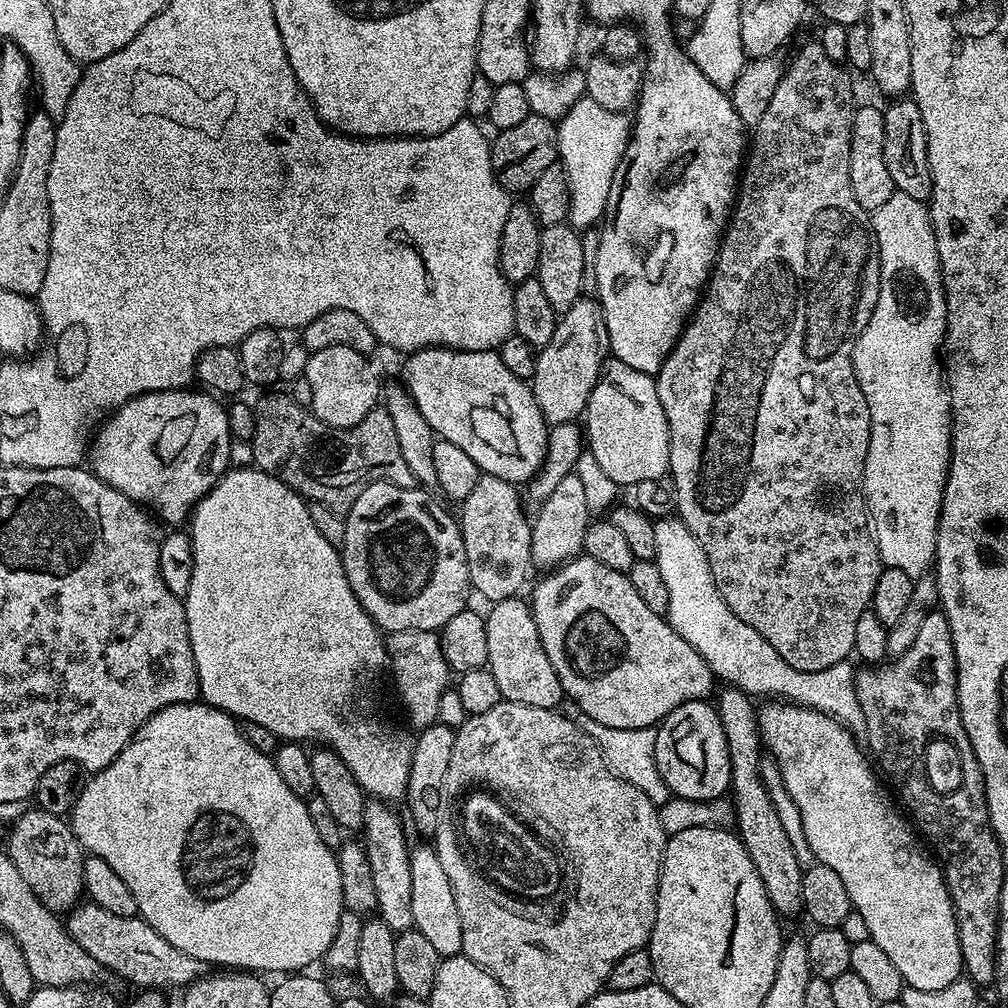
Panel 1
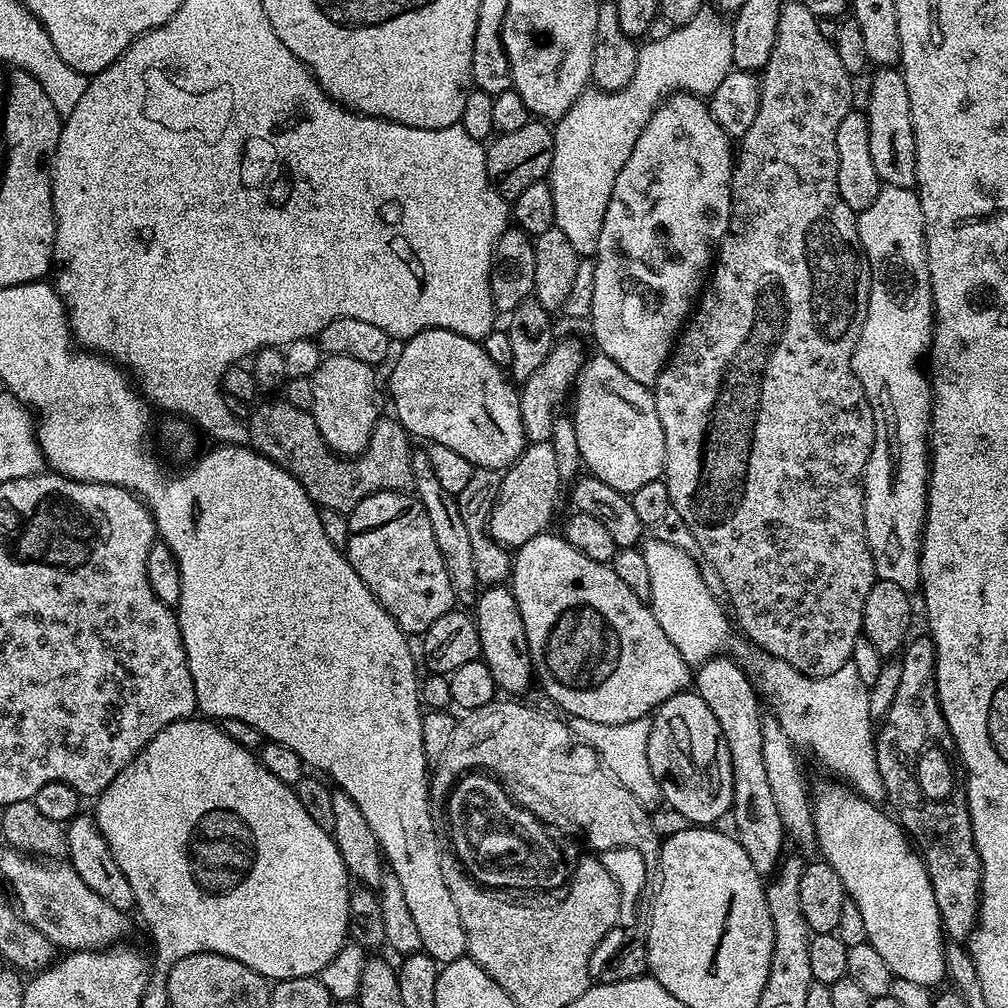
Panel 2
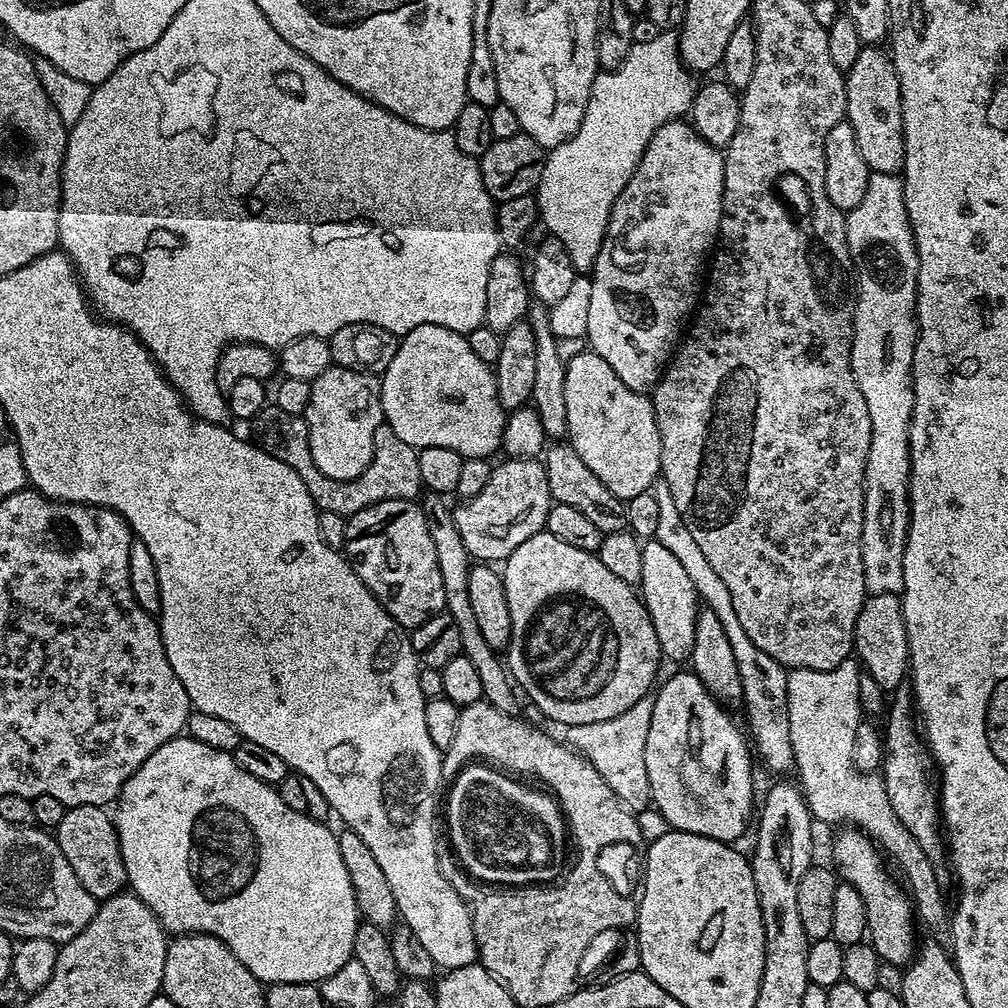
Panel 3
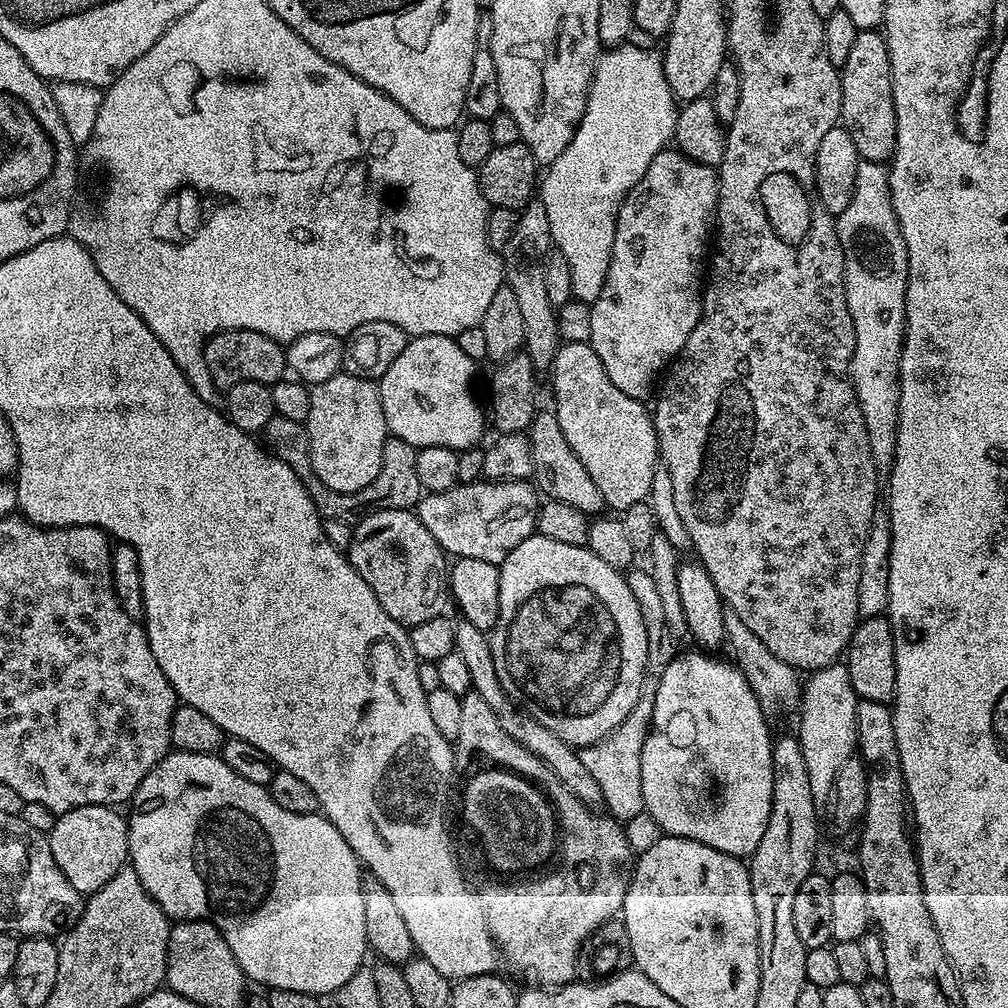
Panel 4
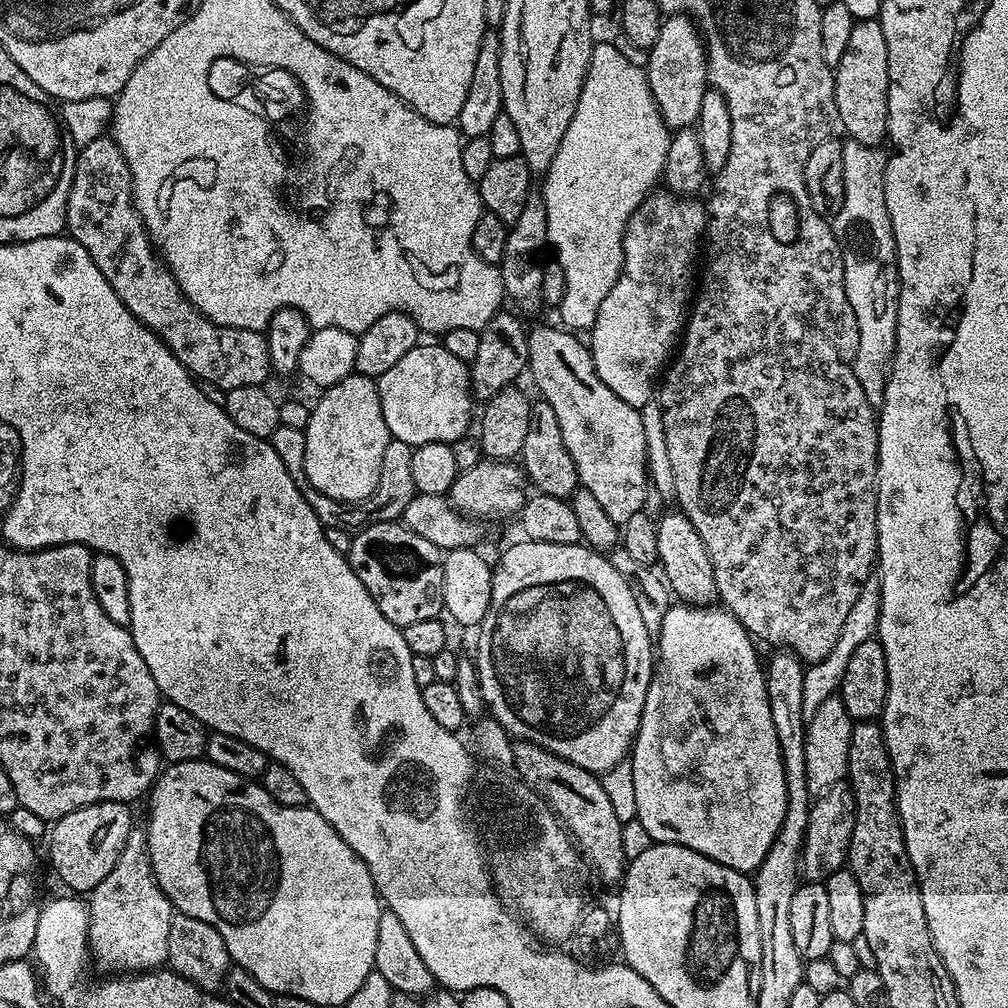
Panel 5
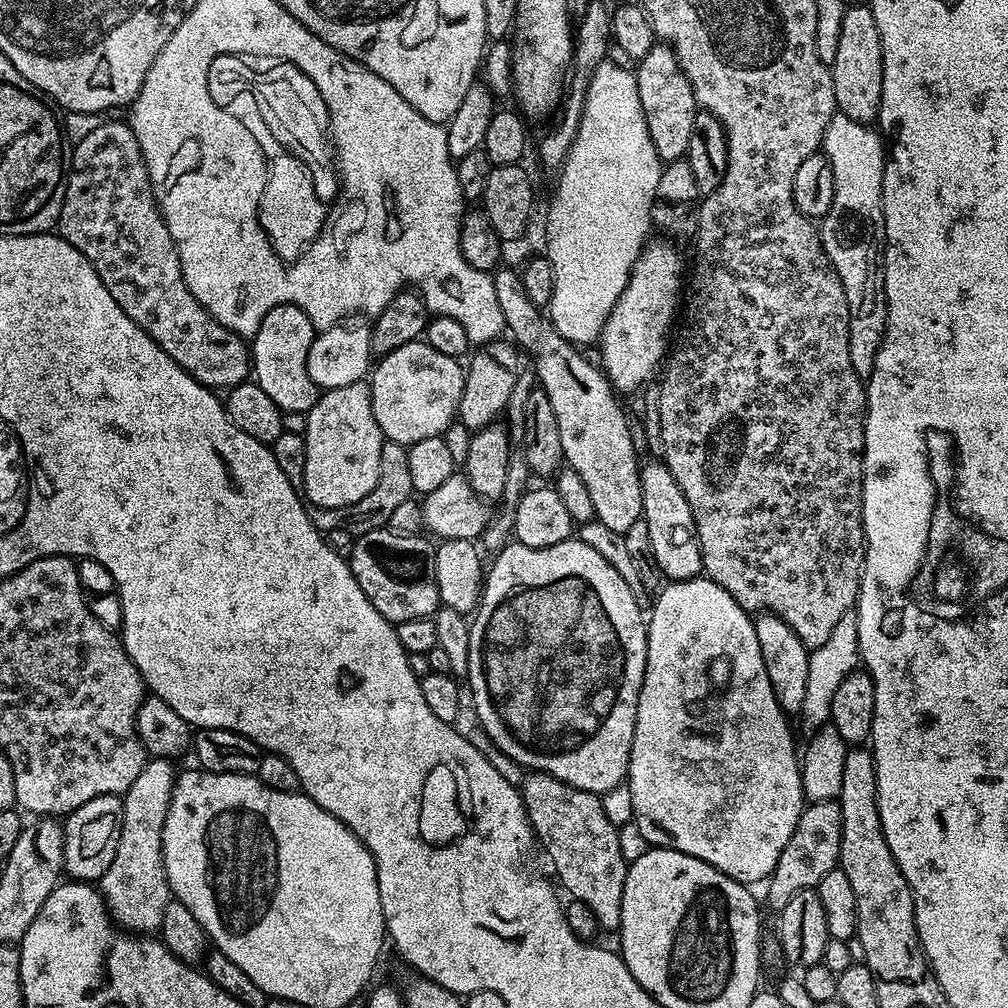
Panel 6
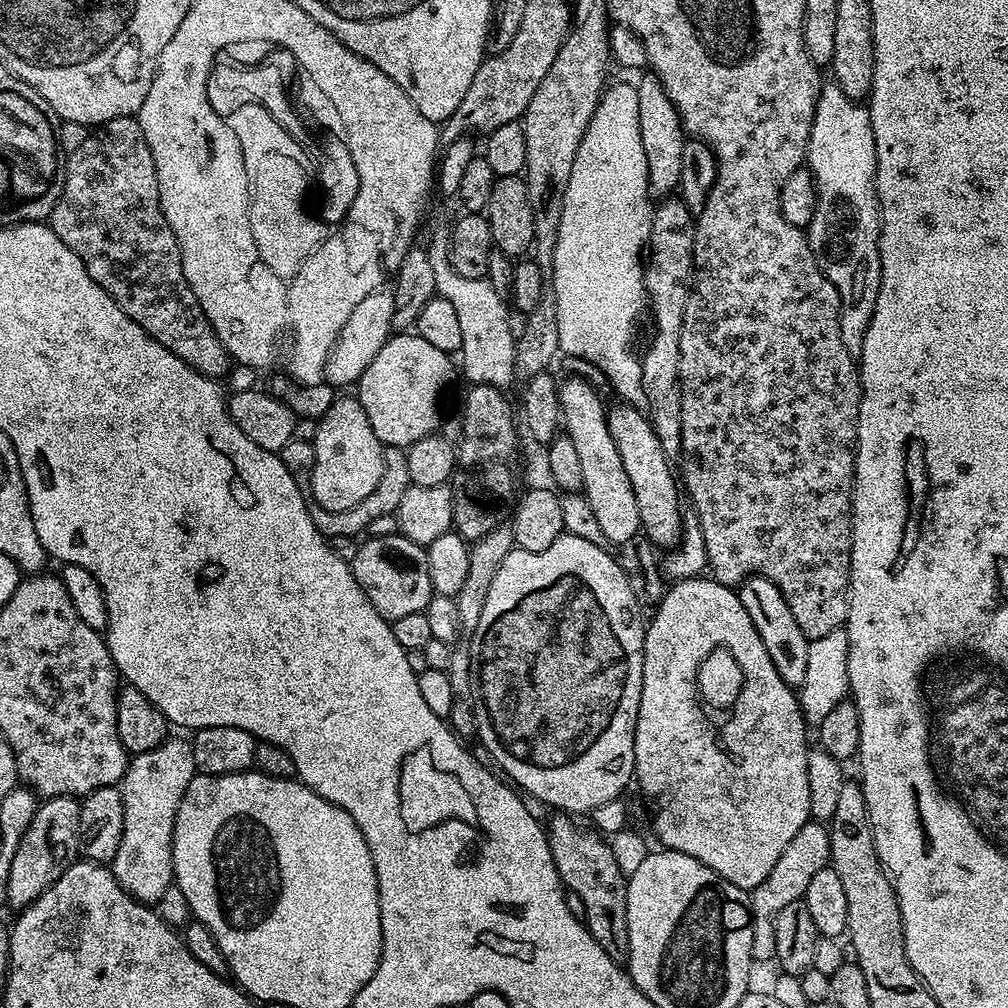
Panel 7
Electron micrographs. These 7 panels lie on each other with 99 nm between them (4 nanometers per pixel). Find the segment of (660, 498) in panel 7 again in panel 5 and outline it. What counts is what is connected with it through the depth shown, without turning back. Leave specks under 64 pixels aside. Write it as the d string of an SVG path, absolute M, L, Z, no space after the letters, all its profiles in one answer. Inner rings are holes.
M679 510L668 512L656 520L658 530L658 568L673 597L677 601L697 606L708 606L717 599L714 582L714 566L710 566L710 554L706 554L706 542L698 538L698 530L690 526Z

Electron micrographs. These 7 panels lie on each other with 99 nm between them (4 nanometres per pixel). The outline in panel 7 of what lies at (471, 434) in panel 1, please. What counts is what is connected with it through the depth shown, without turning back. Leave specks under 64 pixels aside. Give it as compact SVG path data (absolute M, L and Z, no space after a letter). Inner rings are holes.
M393 334L378 350L374 360L366 366L360 379L354 384L354 395L359 400L362 410L370 418L370 426L374 426L374 434L378 434L380 443L394 448L407 449L408 445L418 442L418 438L426 438L437 431L442 420L440 412L440 391L452 372L453 357L447 352L430 346L426 338L415 334Z

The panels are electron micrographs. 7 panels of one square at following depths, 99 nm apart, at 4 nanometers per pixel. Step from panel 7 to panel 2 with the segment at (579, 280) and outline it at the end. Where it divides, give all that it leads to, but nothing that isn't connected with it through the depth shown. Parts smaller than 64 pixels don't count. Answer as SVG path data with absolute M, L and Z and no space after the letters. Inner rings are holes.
M702 10L689 24L673 27L671 30L668 30L672 32L666 33L665 36L658 37L657 40L649 39L647 42L644 42L649 42L649 44L641 43L638 48L638 66L634 70L634 78L630 78L630 83L622 90L618 90L617 92L603 92L601 88L589 86L585 88L584 93L576 99L574 106L570 106L570 110L568 110L560 120L555 121L553 127L553 136L555 138L554 158L552 159L551 170L548 175L551 193L554 194L555 227L558 227L566 234L566 238L570 240L570 246L574 246L574 250L581 258L591 257L596 251L596 247L598 246L598 234L602 234L602 222L606 218L606 206L610 206L610 194L614 190L614 182L618 178L622 166L626 166L626 158L630 158L630 154L634 150L634 142L638 142L642 130L650 122L652 113L655 112L669 96L677 92L690 92L693 96L701 98L711 97L712 92L718 90L718 85L722 82L722 78L726 78L726 74L730 74L734 70L732 63L734 42L732 41L732 29L729 21L725 19L719 11L708 11L709 10Z

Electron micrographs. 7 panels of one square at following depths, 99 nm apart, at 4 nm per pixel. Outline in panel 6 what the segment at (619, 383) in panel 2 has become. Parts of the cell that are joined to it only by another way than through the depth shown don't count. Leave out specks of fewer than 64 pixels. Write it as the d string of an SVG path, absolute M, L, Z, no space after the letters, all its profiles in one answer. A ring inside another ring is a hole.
M501 266L491 277L494 298L498 298L498 306L502 306L505 329L512 331L511 339L536 359L535 376L546 398L550 398L550 406L554 406L564 459L567 467L573 468L586 485L594 501L595 519L606 526L606 530L622 533L630 530L644 515L641 465L636 464L632 428L624 417L623 406L616 401L618 396L611 382L595 363L592 365L580 353L583 351L577 345L562 339L549 317L526 298L526 286L522 286L522 278L515 267Z

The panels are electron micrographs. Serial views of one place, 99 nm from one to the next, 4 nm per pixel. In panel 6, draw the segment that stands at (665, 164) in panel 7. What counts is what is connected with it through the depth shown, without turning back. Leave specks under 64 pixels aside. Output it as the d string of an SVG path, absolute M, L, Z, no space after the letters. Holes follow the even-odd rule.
M658 42L650 54L646 54L646 58L638 61L634 71L638 82L638 98L642 98L646 130L650 130L650 142L654 142L654 150L664 162L685 159L698 105L694 90L676 61L675 54L667 44Z

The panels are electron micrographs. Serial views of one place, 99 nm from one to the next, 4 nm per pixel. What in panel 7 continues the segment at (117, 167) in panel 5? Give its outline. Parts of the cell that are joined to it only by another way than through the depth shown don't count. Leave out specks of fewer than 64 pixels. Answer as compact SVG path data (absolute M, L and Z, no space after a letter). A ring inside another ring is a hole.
M123 116L101 124L98 130L88 135L82 146L72 148L69 153L68 160L66 156L62 164L64 185L50 217L54 234L82 258L82 266L86 266L90 278L94 278L94 282L98 282L98 286L102 286L102 290L118 302L120 309L150 334L150 338L162 342L162 346L186 362L186 366L204 376L220 378L230 365L230 357L218 334L214 334L202 306L198 306L190 282L186 282L176 235L170 230L170 222L166 222L160 205L154 154L150 154L139 119Z

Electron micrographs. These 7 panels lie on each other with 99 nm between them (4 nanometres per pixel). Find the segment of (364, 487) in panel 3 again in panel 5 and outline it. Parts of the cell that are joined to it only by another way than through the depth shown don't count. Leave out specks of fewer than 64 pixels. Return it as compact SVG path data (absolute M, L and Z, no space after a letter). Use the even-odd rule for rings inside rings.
M280 424L270 437L270 442L274 446L274 454L278 454L278 458L282 458L282 466L286 466L290 478L294 478L294 486L298 486L298 490L304 495L306 502L310 502L310 510L314 510L314 514L318 514L318 518L325 528L333 527L355 534L361 528L399 521L404 515L410 498L416 496L414 477L410 471L413 445L401 440L389 439L386 446L386 455L382 458L382 474L378 478L378 486L374 490L374 494L370 494L351 509L352 516L340 516L342 505L334 498L326 498L326 494L318 494L318 490L314 490L314 486L308 484L304 430L294 430L294 426Z

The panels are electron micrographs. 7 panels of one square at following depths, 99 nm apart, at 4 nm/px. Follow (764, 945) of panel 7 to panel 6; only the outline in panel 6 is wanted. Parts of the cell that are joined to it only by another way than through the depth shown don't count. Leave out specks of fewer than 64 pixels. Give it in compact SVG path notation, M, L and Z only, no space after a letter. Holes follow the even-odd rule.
M836 800L809 803L805 807L804 813L798 818L798 826L794 826L794 834L790 834L790 842L786 842L778 858L778 866L766 881L768 904L773 913L778 914L782 906L786 906L786 902L798 894L798 890L815 888L830 870L837 868L842 846L841 822L840 805Z

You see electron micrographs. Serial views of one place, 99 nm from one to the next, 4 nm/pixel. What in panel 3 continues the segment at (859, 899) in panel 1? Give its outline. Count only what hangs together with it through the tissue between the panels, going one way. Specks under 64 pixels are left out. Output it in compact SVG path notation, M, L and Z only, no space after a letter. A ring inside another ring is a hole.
M851 826L837 832L840 833L837 834L836 841L832 844L833 862L831 863L839 879L845 884L854 886L854 890L862 894L862 902L866 902L867 939L872 949L880 955L881 961L885 964L907 965L918 947L916 932L912 929L914 905L909 893L903 887L900 889L888 877L888 872L884 869L885 857L871 836Z

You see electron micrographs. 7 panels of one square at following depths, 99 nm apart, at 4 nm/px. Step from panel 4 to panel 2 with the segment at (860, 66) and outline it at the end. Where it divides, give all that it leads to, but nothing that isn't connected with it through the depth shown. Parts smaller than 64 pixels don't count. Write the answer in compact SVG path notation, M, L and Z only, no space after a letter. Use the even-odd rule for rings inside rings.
M877 67L868 88L866 115L870 126L870 158L881 181L890 186L915 189L916 139L910 114L910 94L906 90L906 78L899 67Z

